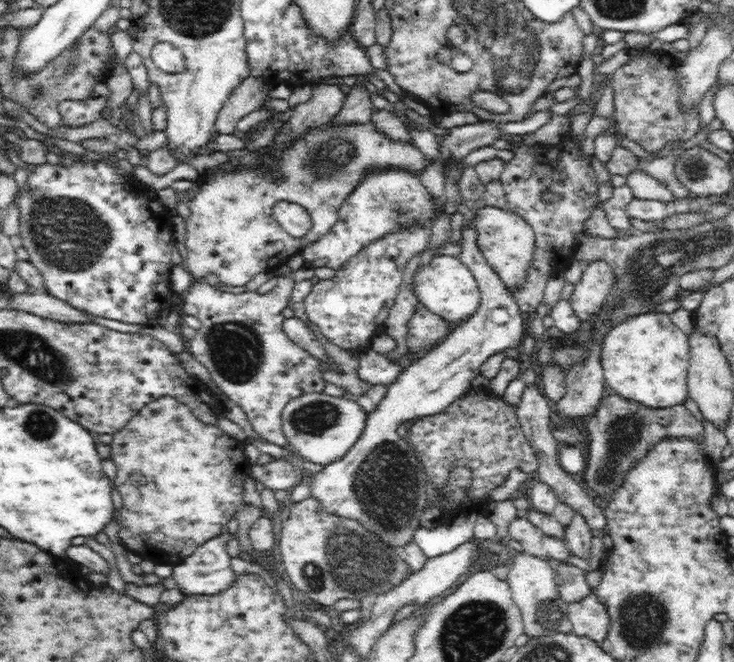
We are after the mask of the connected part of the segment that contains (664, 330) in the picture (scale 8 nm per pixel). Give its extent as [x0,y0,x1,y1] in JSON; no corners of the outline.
[600,311,689,408]

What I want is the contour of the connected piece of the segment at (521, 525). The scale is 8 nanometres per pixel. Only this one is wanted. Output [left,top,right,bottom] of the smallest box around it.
[509,516,572,564]

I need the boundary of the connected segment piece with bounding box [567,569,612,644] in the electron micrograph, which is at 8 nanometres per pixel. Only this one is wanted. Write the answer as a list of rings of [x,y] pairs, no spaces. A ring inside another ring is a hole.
[[[602,569],[585,572],[590,594],[578,602],[567,603],[567,619],[575,636],[586,636],[600,644],[612,628],[605,604],[597,598],[595,589],[602,580]]]

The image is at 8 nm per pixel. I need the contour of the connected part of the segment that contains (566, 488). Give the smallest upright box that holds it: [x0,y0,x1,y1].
[517,385,608,530]

